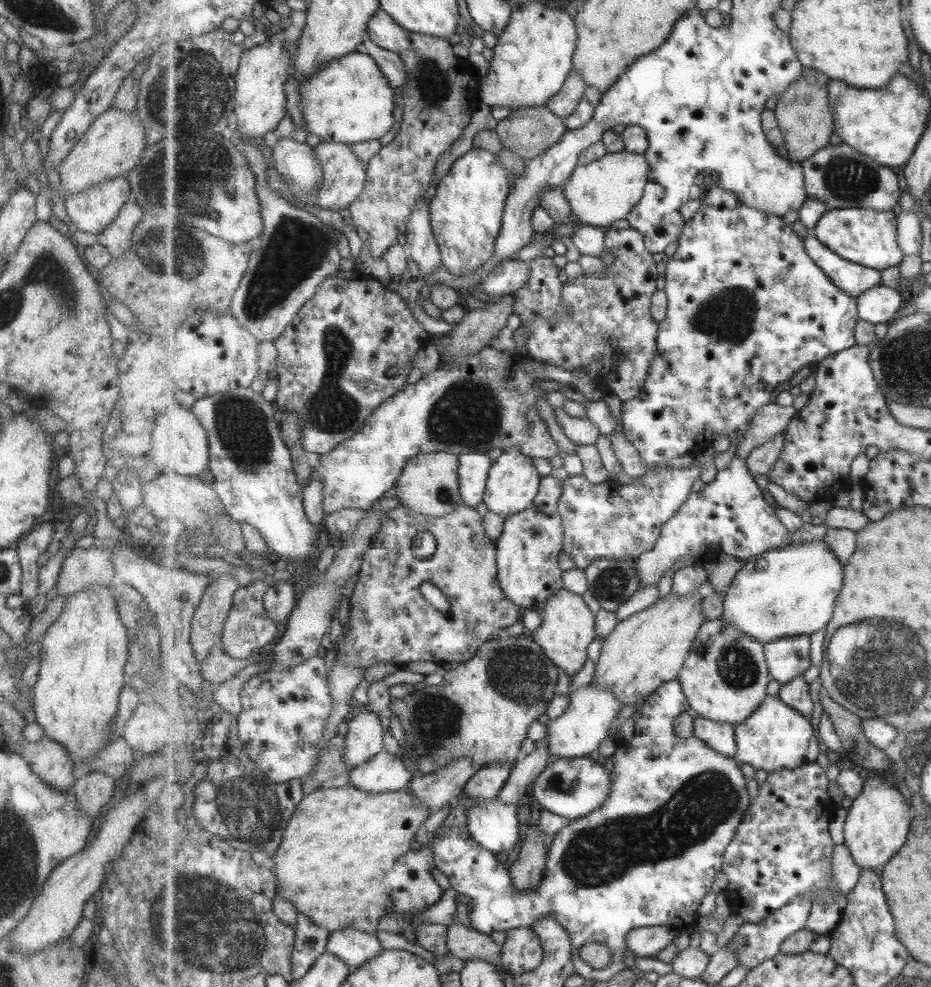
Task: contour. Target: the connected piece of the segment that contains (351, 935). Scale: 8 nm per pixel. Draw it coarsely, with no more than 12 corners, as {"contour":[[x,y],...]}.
{"contour":[[330,933],[327,950],[353,971],[384,951],[374,933]]}

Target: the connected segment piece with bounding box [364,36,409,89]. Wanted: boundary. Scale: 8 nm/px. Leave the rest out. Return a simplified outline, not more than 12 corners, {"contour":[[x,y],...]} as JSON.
{"contour":[[365,38],[376,60],[393,89],[407,86],[409,76],[399,54]]}

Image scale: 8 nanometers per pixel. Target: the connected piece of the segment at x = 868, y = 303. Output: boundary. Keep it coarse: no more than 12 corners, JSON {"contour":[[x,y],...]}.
{"contour":[[879,285],[858,298],[860,318],[891,323],[906,293]]}

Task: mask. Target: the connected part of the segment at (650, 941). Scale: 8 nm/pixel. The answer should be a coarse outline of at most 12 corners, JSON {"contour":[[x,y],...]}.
{"contour":[[669,926],[632,929],[628,948],[654,957],[677,938]]}

